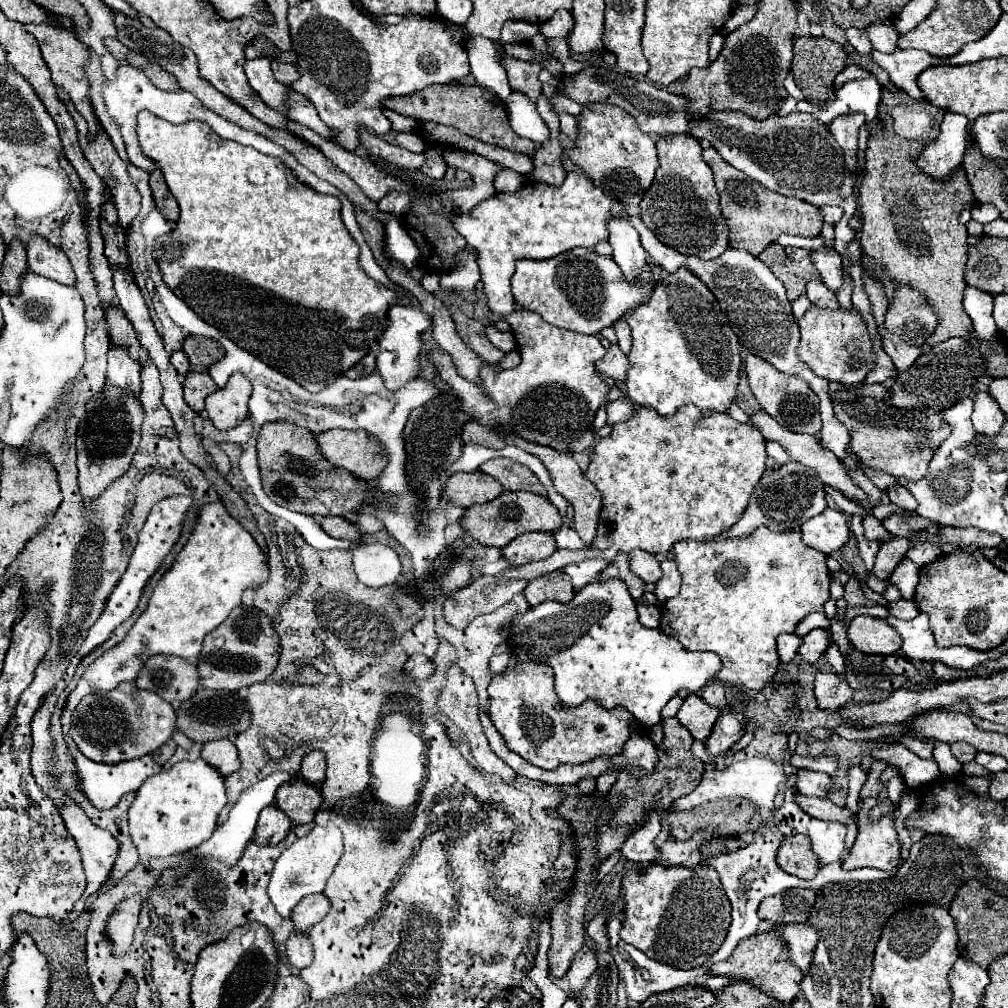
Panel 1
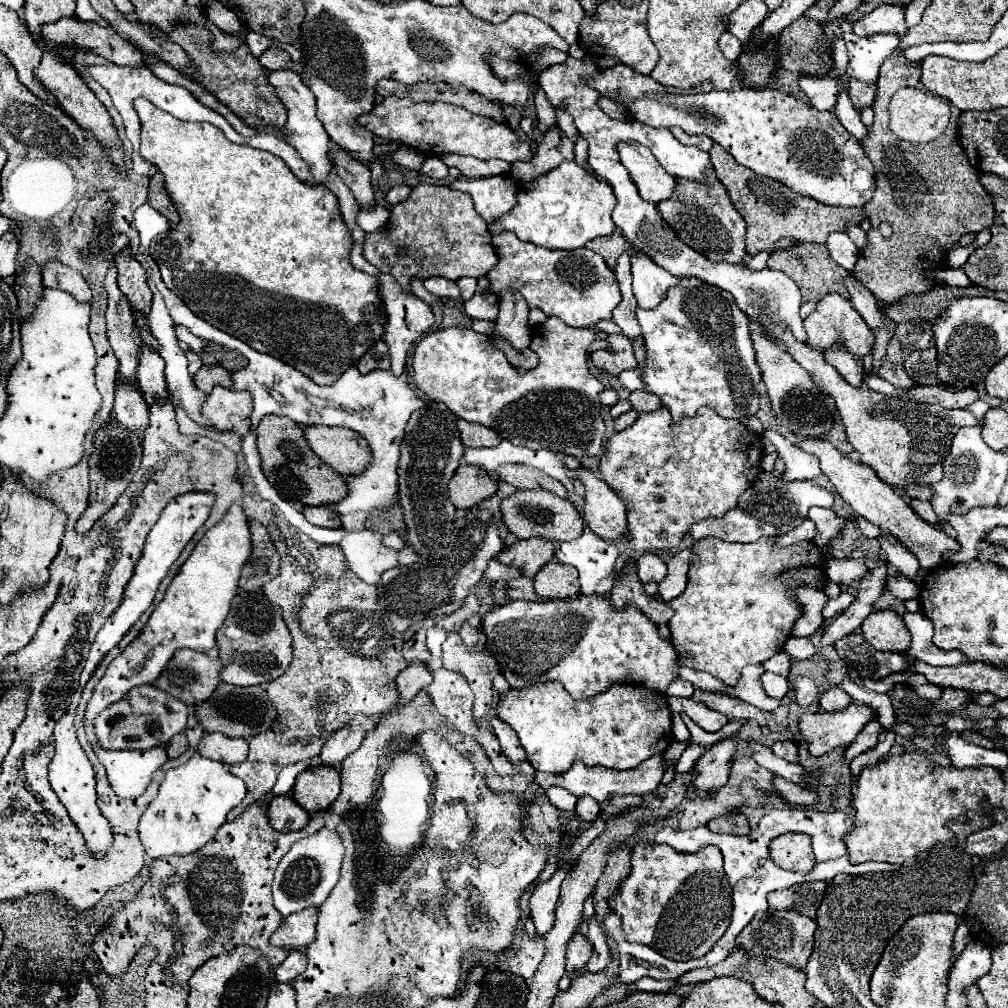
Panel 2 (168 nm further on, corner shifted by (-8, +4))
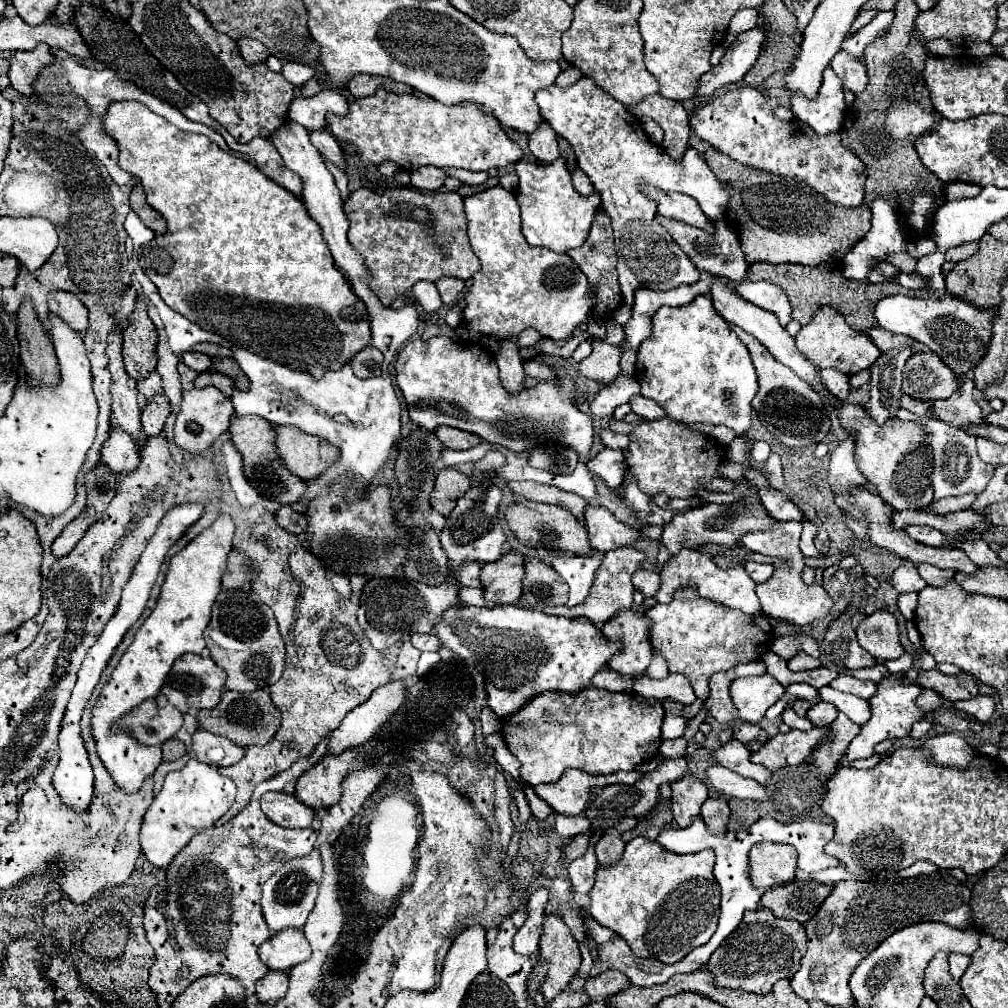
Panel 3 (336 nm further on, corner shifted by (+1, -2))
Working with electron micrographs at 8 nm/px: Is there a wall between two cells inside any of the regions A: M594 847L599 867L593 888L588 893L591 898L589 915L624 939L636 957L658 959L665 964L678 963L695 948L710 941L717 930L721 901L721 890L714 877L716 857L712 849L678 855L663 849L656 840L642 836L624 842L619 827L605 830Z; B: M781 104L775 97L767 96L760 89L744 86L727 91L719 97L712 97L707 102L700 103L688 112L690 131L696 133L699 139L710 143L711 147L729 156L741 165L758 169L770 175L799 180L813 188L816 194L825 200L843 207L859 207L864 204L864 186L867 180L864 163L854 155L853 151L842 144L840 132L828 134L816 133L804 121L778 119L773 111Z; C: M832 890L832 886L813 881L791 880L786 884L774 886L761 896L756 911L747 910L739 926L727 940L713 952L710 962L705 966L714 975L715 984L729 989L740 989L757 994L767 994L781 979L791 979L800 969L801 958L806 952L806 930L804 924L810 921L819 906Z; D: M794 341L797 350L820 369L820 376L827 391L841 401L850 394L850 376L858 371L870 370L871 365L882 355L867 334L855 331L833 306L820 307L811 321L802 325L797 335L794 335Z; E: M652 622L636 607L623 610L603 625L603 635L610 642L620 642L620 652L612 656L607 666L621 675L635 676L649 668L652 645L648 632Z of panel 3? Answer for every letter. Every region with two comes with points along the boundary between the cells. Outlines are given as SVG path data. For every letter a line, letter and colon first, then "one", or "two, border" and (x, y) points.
A: two, border (626, 842), (622, 854), (615, 864), (599, 867)
B: one
C: two, border (759, 905), (765, 906), (774, 916), (793, 919), (803, 924)
D: two, border (820, 369), (823, 367), (834, 367), (849, 376)
E: one

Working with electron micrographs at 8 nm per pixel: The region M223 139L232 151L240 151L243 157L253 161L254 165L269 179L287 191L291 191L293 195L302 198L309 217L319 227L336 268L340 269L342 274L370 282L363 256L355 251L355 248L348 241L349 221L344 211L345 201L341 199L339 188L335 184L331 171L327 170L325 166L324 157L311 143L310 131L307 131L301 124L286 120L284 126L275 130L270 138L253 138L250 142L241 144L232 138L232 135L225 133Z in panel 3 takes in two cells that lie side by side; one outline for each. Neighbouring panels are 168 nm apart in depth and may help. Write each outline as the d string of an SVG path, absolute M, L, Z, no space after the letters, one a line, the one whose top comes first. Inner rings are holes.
M286 120L284 126L279 127L274 134L270 135L270 143L274 144L275 149L281 155L285 167L302 179L302 201L307 207L309 217L319 227L336 268L347 277L360 278L361 281L369 283L370 276L366 273L363 256L355 251L348 241L349 221L344 211L345 201L341 199L339 188L335 184L331 171L325 166L324 157L311 143L310 131L307 131L301 124Z
M225 133L223 139L232 151L240 151L243 157L253 161L269 179L302 198L302 179L285 167L281 155L274 144L270 143L270 138L253 138L250 142L241 144L232 135Z

